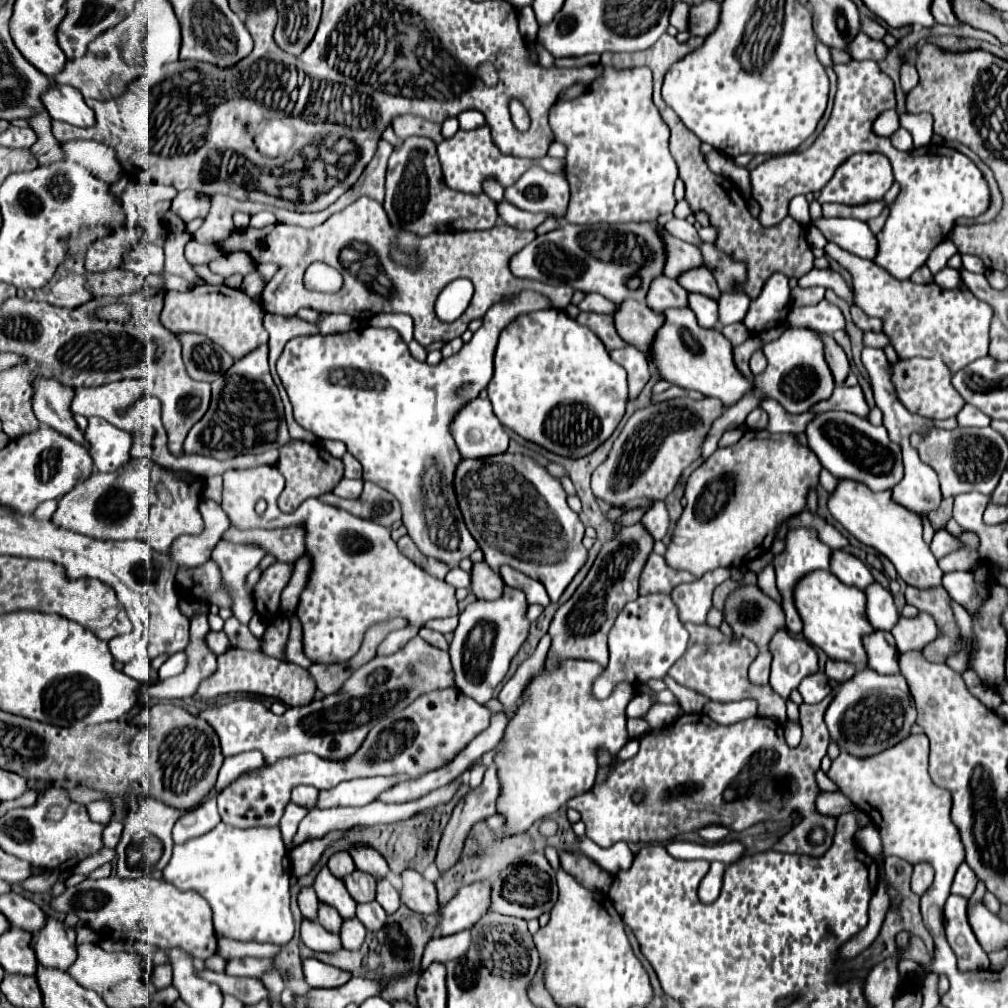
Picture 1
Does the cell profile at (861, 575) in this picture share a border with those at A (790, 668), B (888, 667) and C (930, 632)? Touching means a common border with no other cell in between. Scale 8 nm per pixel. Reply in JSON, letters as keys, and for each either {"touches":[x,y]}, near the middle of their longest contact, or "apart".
{"A":"apart","B":"apart","C":"apart"}

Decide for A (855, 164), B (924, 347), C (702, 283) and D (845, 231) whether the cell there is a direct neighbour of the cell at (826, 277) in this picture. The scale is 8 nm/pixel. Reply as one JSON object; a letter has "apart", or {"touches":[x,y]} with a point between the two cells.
{"A":"apart","B":{"touches":[854,294]},"C":"apart","D":"apart"}

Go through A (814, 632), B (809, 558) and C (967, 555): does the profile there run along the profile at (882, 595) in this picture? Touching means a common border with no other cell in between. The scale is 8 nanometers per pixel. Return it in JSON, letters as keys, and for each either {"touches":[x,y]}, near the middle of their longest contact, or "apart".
{"A":{"touches":[866,612]},"B":"apart","C":"apart"}

